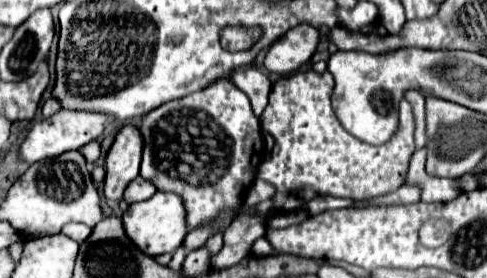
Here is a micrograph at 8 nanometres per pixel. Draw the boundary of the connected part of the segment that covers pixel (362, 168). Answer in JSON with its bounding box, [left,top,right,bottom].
[257,71,415,211]

